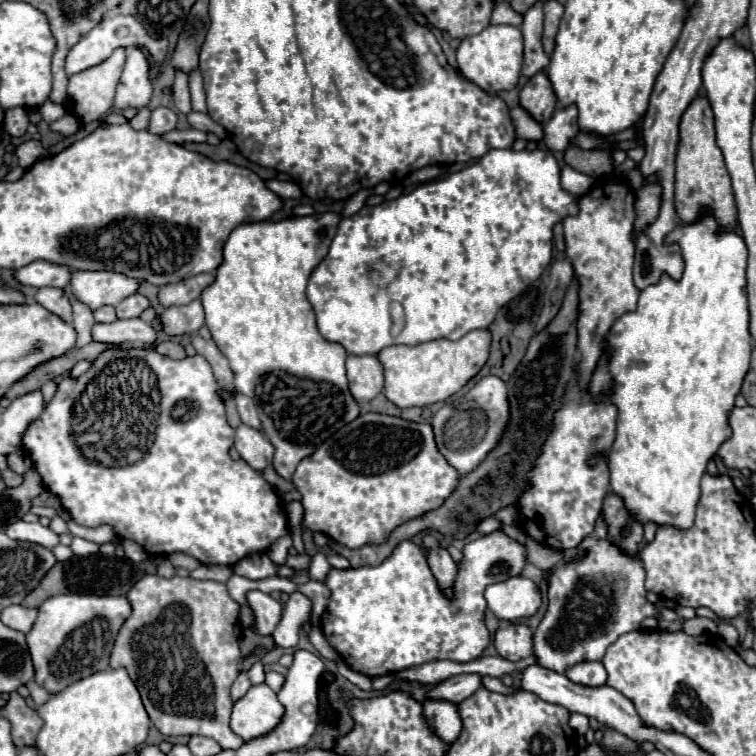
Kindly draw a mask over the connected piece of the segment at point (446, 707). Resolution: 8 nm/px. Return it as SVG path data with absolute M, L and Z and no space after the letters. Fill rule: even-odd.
M424 703L424 719L430 731L446 745L454 743L462 731L460 715L456 715L454 703Z

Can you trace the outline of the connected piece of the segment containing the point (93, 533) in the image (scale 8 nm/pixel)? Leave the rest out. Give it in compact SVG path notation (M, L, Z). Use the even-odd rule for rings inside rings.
M72 525L72 527L70 527L70 535L72 535L72 537L84 537L84 539L94 541L94 543L98 543L98 545L102 545L102 543L108 543L108 541L114 541L114 539L116 539L114 531L112 531L108 525L102 525L102 527L98 527L98 529Z

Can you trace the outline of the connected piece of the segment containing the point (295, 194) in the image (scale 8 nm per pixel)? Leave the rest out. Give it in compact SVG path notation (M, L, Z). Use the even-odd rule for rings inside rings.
M272 179L266 183L274 193L278 193L280 197L284 199L304 199L306 195L302 193L302 189L296 185L296 183L290 183L290 181L278 181L278 179Z

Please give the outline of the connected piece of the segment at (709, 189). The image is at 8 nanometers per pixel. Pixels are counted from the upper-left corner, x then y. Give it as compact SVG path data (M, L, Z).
M698 95L680 121L680 143L674 165L674 207L680 221L688 223L688 219L696 219L696 211L704 211L704 207L712 207L716 215L720 215L720 223L728 223L728 227L736 227L736 205L732 195L730 177L724 165L724 157L720 147L716 145L714 133L714 117L710 103L704 95Z

